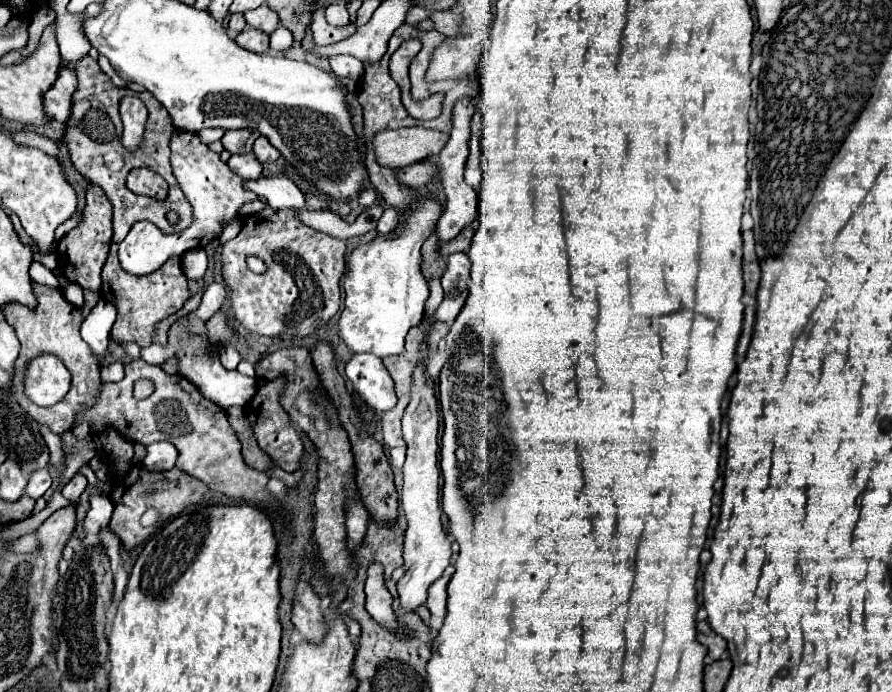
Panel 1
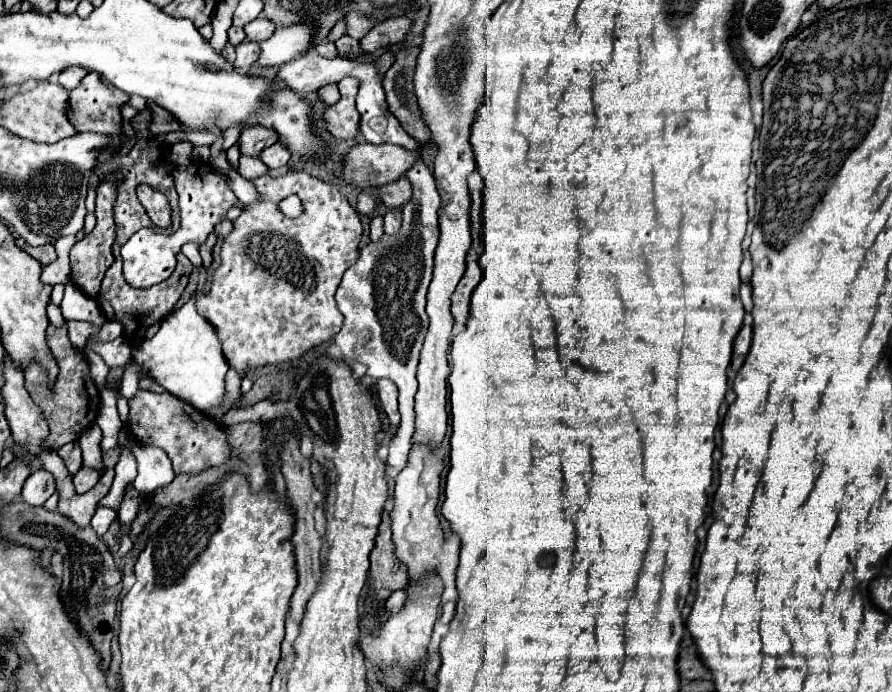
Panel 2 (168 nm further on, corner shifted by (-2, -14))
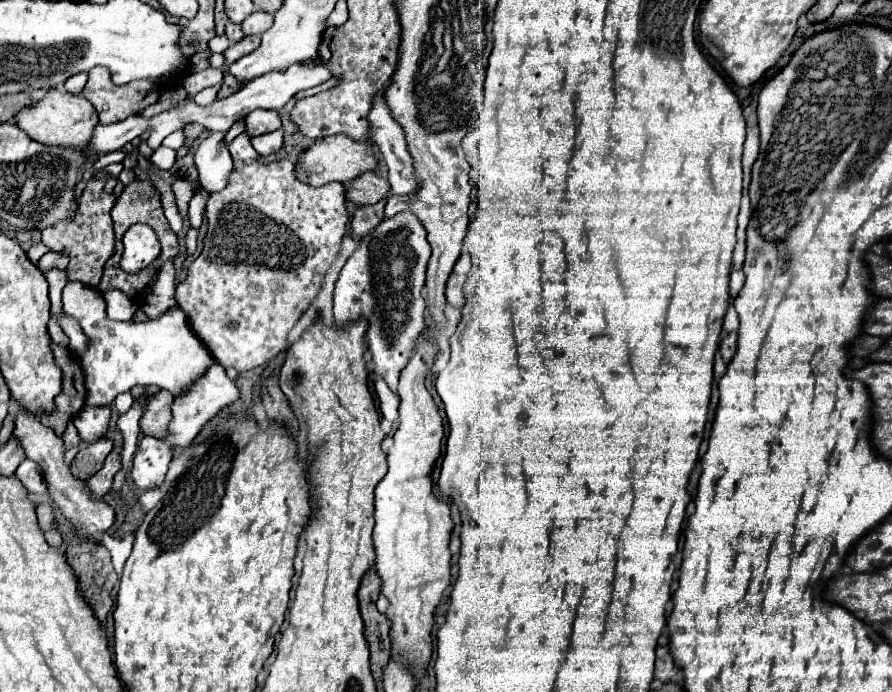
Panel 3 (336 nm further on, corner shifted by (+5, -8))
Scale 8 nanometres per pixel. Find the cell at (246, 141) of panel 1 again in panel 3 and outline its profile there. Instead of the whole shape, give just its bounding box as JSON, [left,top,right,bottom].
[246,109,280,137]

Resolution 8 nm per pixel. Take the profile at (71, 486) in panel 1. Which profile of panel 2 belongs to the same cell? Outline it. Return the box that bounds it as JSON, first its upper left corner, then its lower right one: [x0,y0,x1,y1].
[73,469,99,495]

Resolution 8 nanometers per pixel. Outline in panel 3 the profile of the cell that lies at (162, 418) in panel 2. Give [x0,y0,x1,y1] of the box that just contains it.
[140,391,172,435]

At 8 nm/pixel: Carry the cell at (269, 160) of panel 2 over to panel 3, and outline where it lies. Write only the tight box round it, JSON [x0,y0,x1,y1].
[252,129,282,155]

